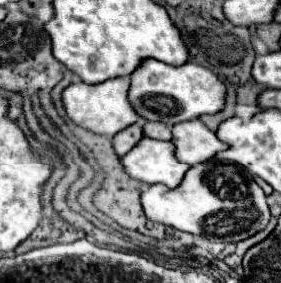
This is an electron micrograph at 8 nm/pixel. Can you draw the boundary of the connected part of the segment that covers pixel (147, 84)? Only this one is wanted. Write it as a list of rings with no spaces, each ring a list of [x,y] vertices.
[[[147,59],[129,75],[131,85],[129,85],[129,103],[133,103],[133,109],[137,115],[141,115],[141,121],[161,121],[169,123],[169,127],[195,119],[205,113],[217,113],[223,109],[225,103],[225,85],[219,81],[215,73],[209,69],[195,65],[195,63],[183,63],[179,67]]]

